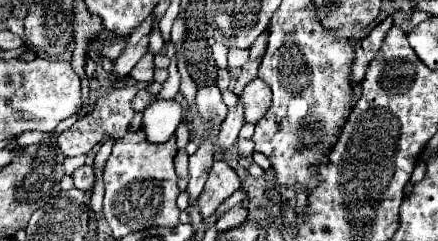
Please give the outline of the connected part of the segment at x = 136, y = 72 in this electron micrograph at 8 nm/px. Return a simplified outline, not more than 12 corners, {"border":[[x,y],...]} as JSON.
{"border":[[148,52],[130,72],[138,82],[154,80],[152,52]]}

